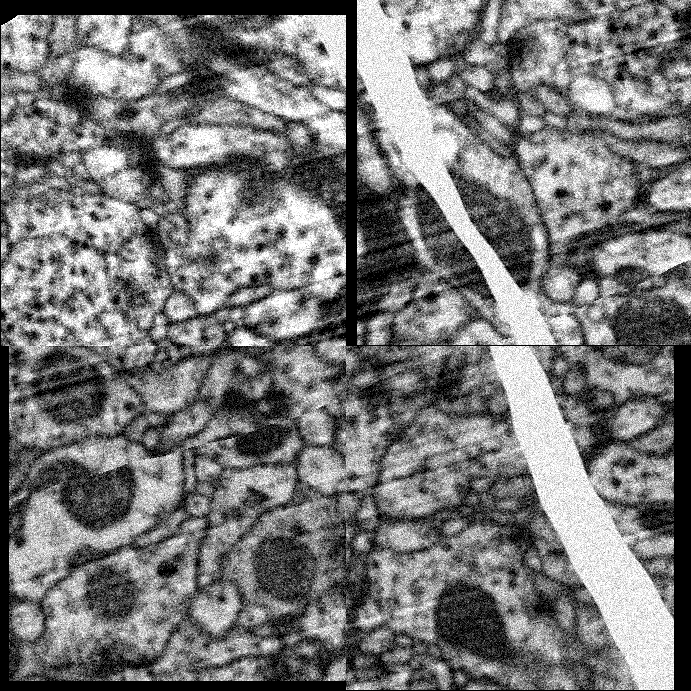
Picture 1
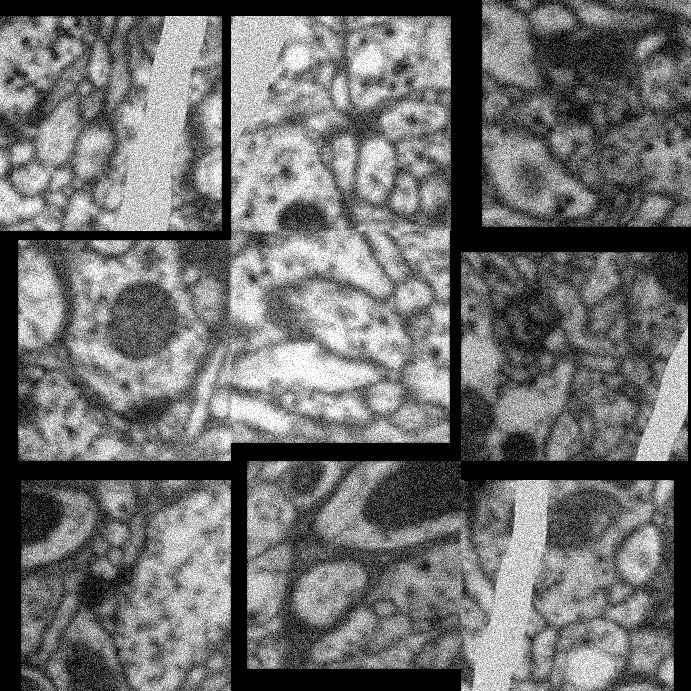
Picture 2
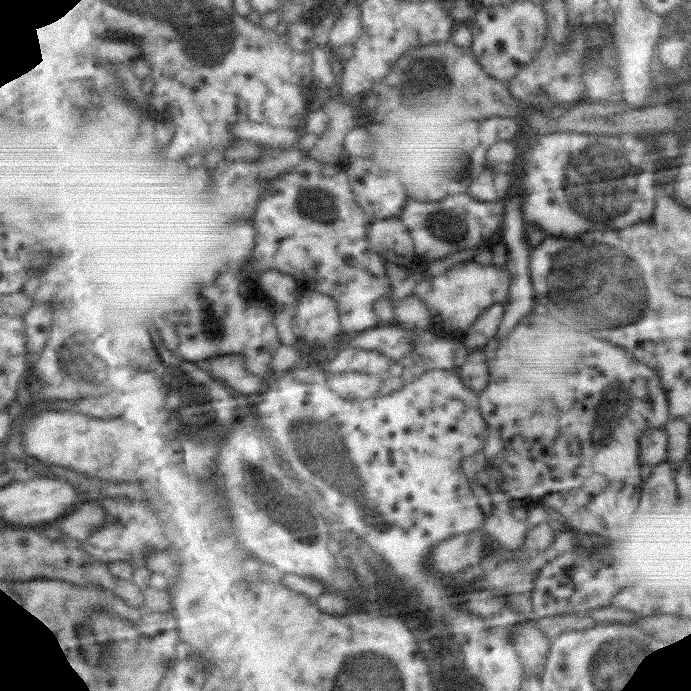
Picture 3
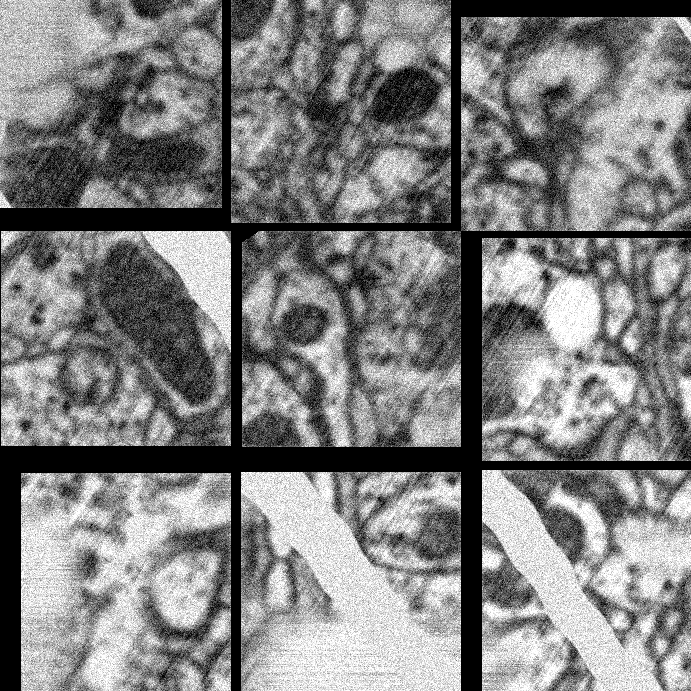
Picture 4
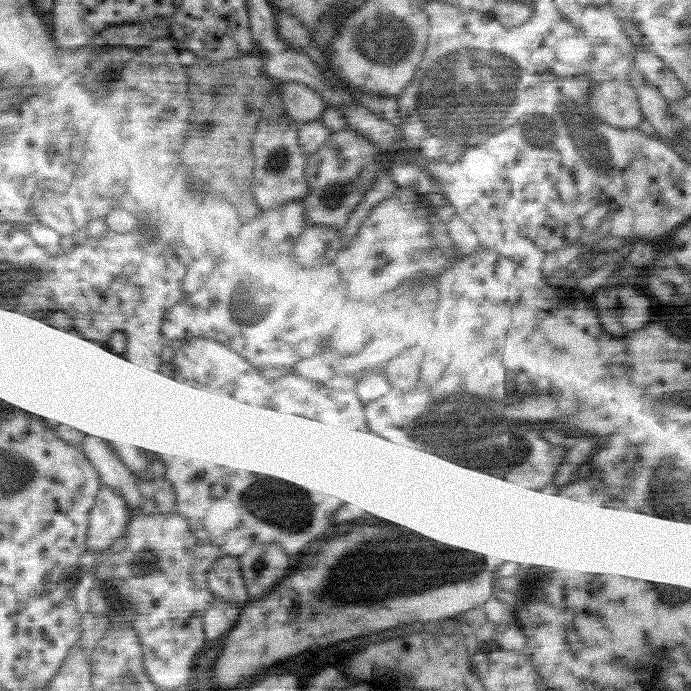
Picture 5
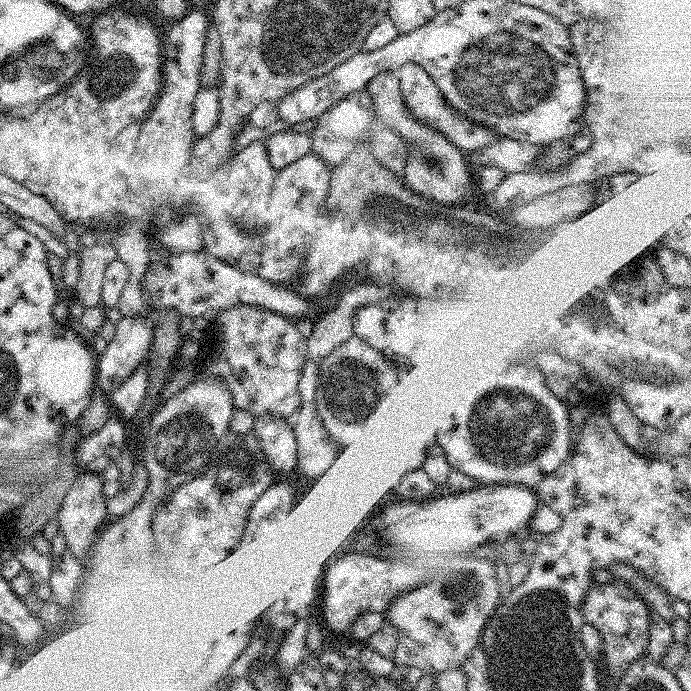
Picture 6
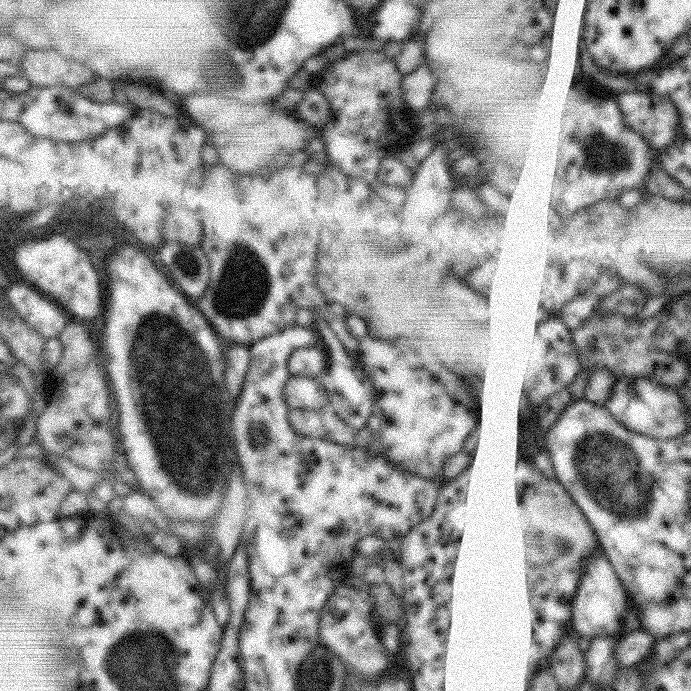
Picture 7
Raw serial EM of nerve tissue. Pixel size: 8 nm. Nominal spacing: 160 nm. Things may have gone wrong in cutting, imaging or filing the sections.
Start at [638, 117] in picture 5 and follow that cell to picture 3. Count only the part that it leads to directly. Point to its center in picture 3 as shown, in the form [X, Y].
[653, 443]

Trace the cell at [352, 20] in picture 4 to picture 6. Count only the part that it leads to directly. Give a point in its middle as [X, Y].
[206, 106]

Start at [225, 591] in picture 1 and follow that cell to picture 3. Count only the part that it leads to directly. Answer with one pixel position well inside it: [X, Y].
[506, 39]

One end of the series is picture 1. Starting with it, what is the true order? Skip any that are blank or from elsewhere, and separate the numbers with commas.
1, 3, 5, 7, 2, 4, 6

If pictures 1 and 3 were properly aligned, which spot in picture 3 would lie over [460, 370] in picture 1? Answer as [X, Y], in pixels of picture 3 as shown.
[205, 283]

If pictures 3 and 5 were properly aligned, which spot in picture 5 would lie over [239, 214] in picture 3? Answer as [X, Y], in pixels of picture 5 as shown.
[220, 367]

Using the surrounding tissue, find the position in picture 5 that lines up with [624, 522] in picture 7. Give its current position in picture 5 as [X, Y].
[510, 91]

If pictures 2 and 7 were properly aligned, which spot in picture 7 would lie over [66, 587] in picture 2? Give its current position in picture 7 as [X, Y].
[113, 477]

